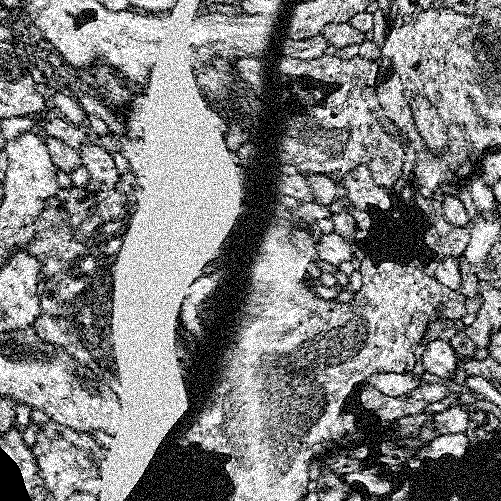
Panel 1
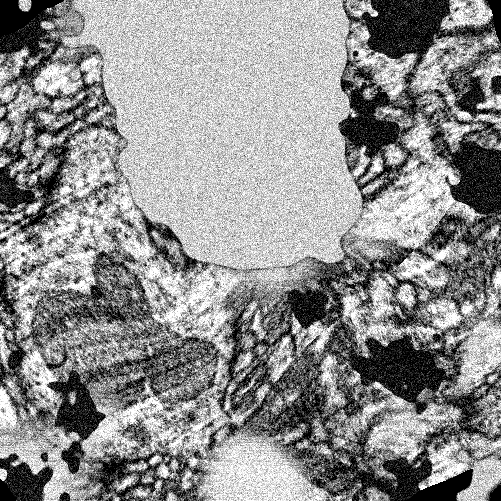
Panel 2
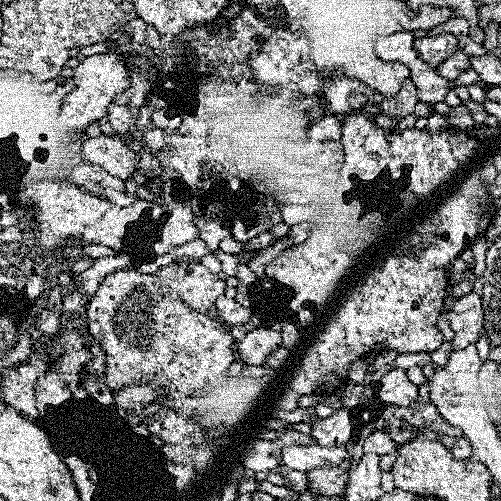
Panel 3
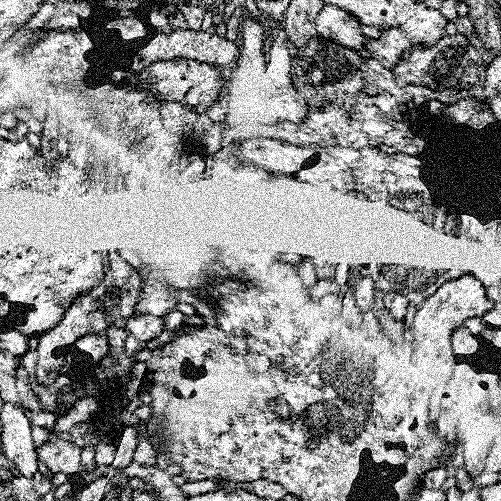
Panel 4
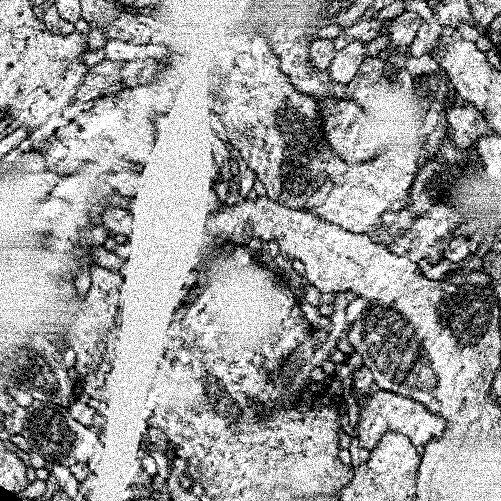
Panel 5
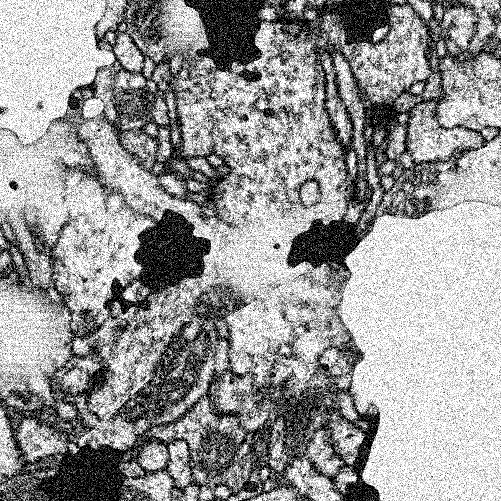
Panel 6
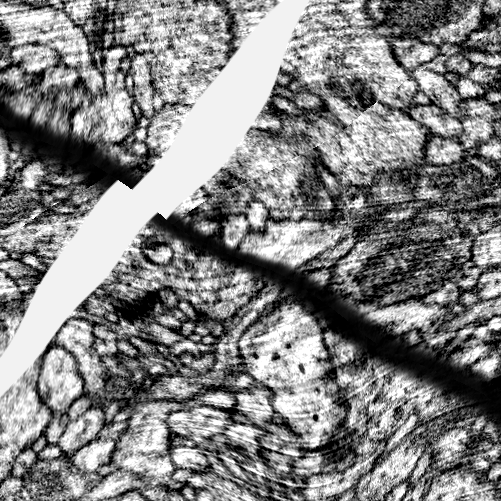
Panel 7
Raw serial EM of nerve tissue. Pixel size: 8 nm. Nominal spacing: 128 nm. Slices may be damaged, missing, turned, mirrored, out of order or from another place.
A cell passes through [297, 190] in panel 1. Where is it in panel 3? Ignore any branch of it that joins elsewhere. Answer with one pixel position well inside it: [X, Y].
[261, 342]

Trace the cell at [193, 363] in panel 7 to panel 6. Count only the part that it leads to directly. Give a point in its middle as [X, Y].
[175, 185]

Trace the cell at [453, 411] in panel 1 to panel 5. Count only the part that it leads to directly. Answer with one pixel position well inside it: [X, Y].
[98, 423]

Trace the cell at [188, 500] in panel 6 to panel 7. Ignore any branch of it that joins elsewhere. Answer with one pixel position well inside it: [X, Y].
[446, 294]

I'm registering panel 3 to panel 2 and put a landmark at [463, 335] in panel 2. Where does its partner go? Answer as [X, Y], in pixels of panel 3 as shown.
[115, 106]

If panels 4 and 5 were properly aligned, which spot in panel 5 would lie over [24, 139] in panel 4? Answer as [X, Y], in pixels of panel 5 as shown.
[99, 46]

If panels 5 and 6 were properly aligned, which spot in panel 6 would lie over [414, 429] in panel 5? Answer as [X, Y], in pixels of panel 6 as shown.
[467, 142]

